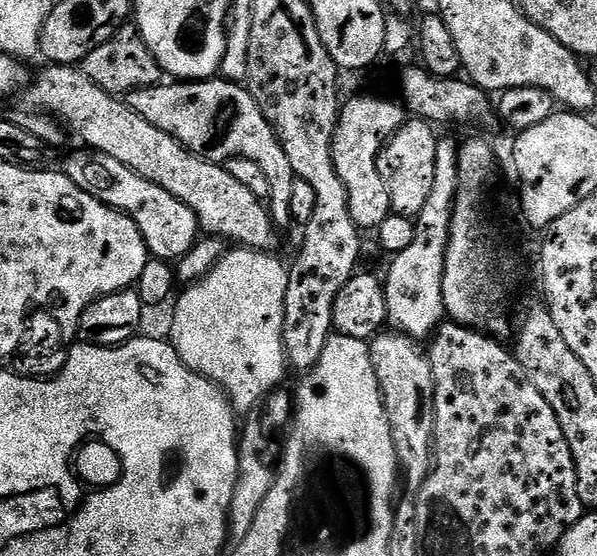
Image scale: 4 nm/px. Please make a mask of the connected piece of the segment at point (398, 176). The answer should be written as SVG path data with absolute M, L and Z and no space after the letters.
M407 119L383 146L377 159L377 171L385 183L385 191L389 191L391 212L415 218L425 207L425 199L433 187L433 167L437 167L437 147L440 138L430 124L422 119Z

